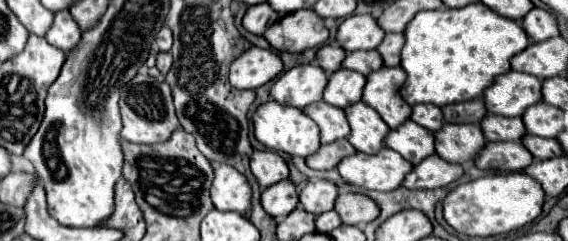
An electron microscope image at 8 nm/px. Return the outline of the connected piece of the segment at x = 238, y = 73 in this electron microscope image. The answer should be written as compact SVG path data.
M250 47L230 65L230 85L236 89L258 89L282 71L282 61L270 49Z

